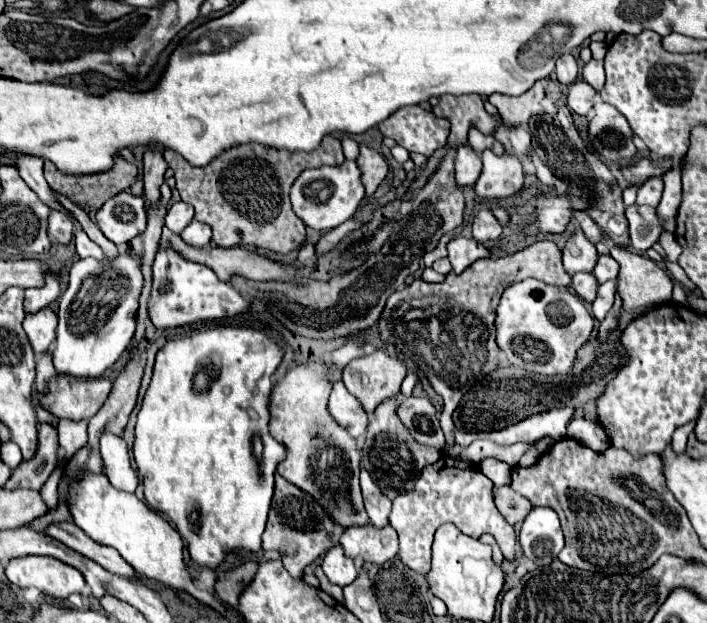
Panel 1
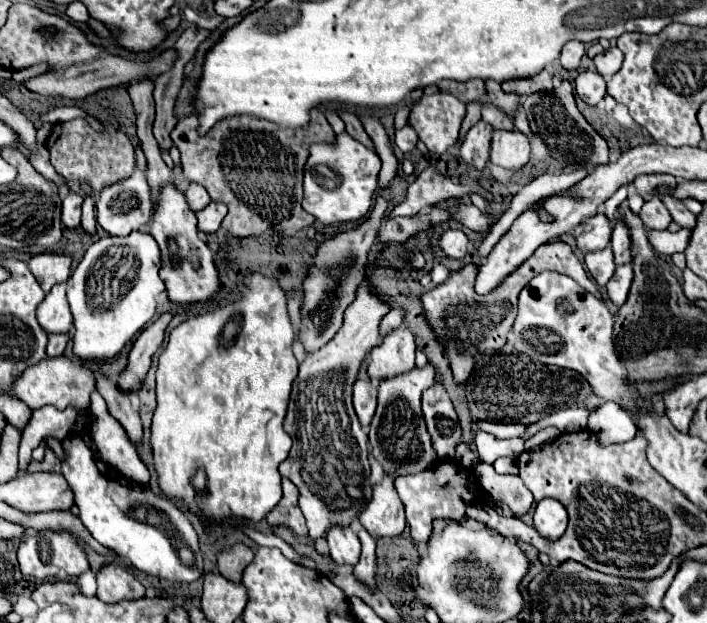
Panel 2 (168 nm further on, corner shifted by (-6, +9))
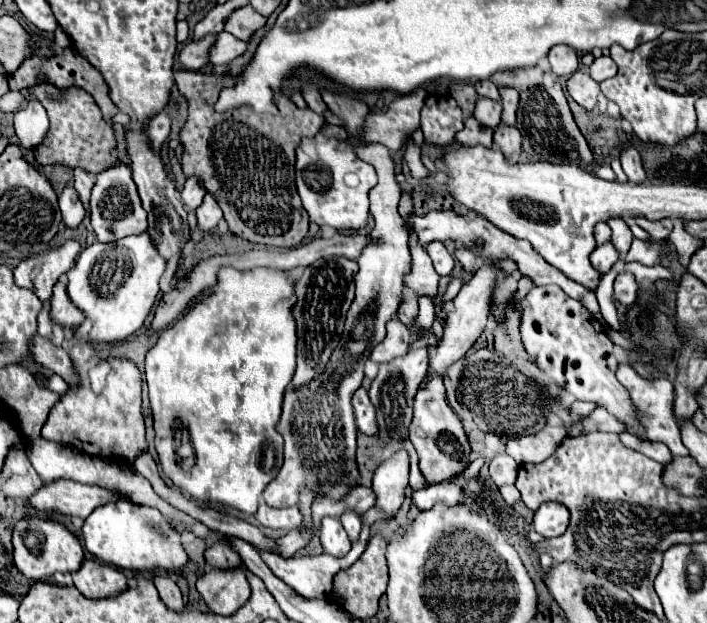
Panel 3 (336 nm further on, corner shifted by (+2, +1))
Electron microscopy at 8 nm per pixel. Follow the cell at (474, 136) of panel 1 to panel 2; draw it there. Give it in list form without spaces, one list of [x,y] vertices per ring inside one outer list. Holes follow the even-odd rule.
[[[491,103],[483,107],[481,115],[483,115],[481,119],[483,119],[485,123],[489,123],[489,125],[491,125],[493,129],[503,129],[503,121],[505,121],[505,113],[503,113],[503,111],[499,111],[497,107],[493,107]]]

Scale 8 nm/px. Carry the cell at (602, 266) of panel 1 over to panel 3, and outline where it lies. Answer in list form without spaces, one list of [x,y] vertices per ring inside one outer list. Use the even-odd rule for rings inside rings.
[[[617,217],[609,219],[607,223],[609,223],[611,231],[613,231],[611,243],[613,243],[613,245],[619,249],[621,257],[625,257],[625,255],[627,255],[627,251],[629,251],[631,241],[633,241],[633,233],[631,233],[631,229],[627,227],[627,223],[625,223],[623,219],[617,219]]]

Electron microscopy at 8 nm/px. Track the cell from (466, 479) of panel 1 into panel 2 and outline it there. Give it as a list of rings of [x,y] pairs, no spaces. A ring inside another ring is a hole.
[[[441,459],[433,467],[417,473],[417,475],[405,475],[395,479],[395,489],[399,493],[399,499],[405,507],[407,523],[411,527],[413,541],[423,547],[429,541],[429,535],[433,533],[433,521],[435,519],[453,519],[461,521],[467,519],[467,503],[477,503],[481,499],[477,485],[477,475],[469,467],[461,467],[459,463],[451,459]],[[469,485],[469,489],[467,489]]]

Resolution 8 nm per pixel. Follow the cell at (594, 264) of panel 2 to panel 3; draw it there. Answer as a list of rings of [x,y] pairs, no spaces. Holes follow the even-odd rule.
[[[611,241],[599,245],[599,247],[593,251],[593,255],[591,255],[593,267],[597,267],[603,275],[617,263],[617,259],[619,259],[619,251],[613,247]]]

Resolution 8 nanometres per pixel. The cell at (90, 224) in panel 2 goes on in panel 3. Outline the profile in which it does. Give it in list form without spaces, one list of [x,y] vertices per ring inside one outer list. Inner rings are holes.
[[[73,169],[75,173],[75,189],[81,197],[81,203],[85,205],[85,209],[89,209],[89,195],[91,195],[91,189],[93,189],[93,175],[83,171],[83,169]]]

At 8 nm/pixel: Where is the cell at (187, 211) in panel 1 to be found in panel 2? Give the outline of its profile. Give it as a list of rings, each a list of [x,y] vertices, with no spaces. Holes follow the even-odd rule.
[[[191,183],[189,185],[189,189],[185,191],[185,197],[187,197],[187,203],[189,203],[189,207],[193,211],[201,211],[201,209],[205,209],[211,203],[209,193],[205,191],[205,187],[201,187],[197,183]]]

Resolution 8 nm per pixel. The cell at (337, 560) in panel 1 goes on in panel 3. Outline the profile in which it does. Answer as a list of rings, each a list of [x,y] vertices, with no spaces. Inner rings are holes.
[[[325,517],[321,521],[321,529],[319,529],[319,537],[321,537],[321,545],[323,551],[335,557],[343,557],[347,555],[347,551],[351,549],[351,541],[345,535],[345,529],[341,527],[341,521],[337,517]]]

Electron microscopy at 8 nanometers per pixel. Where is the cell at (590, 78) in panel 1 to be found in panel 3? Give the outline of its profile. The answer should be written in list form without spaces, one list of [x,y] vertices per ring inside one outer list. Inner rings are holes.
[[[601,55],[601,57],[597,57],[593,63],[591,63],[591,67],[589,67],[589,75],[595,79],[595,81],[605,81],[605,79],[609,79],[609,77],[613,77],[617,73],[617,65],[615,65],[615,61],[611,59],[611,57],[607,57],[607,55]]]

